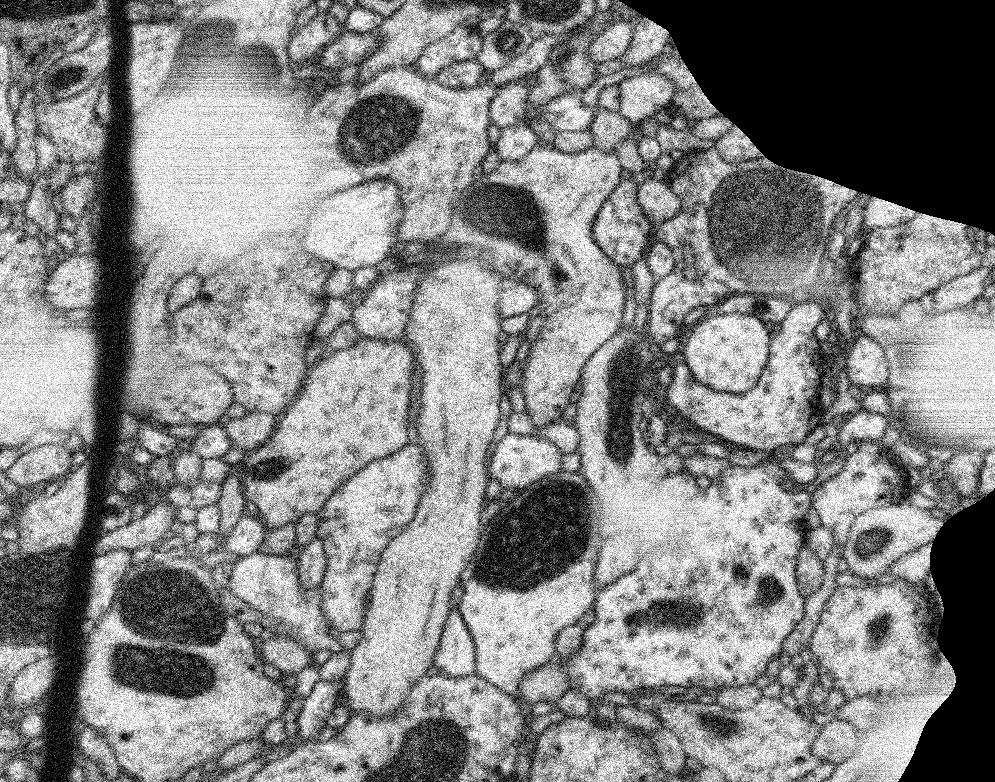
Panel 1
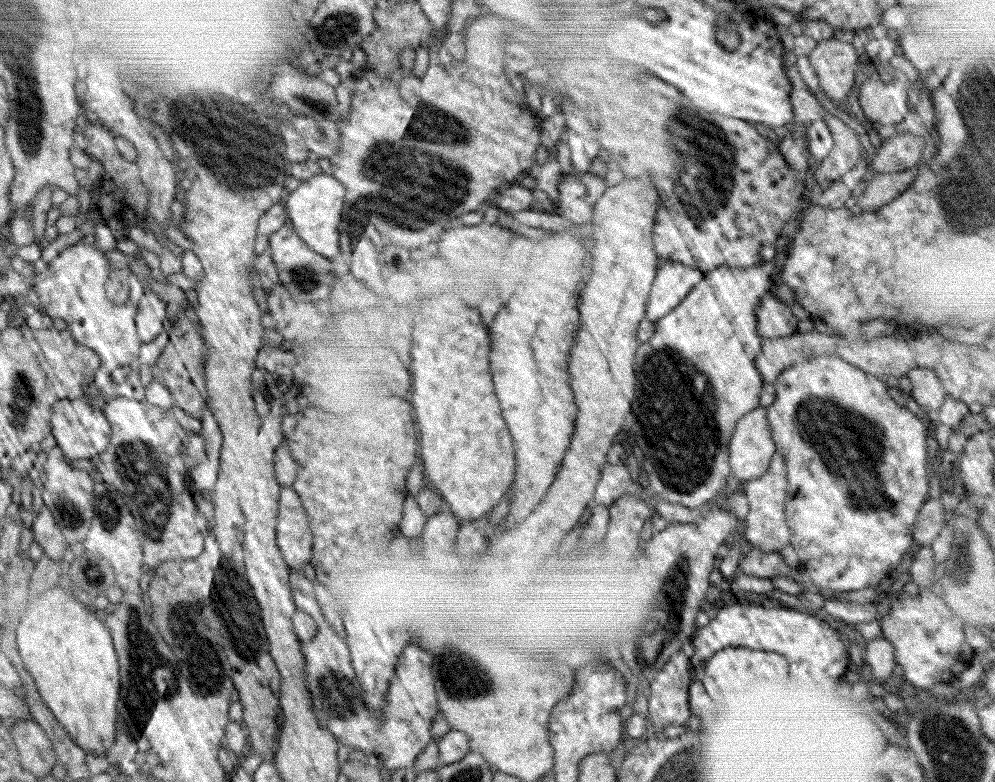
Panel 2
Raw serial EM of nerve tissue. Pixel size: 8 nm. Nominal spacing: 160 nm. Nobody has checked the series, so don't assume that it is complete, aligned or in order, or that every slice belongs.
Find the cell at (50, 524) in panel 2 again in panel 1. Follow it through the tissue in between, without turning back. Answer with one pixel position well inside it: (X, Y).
(78, 196)

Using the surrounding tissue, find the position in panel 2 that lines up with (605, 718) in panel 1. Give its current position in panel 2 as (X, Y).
(824, 305)

